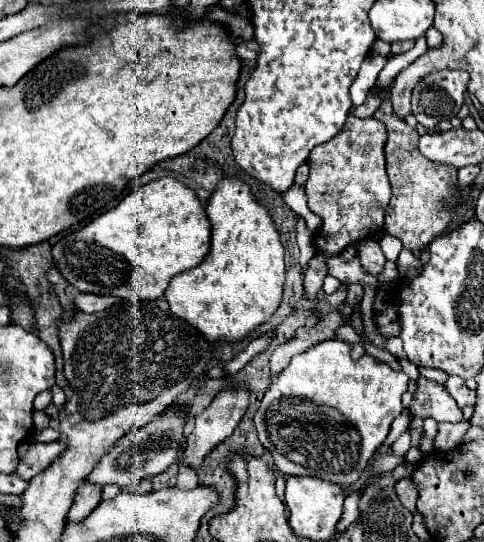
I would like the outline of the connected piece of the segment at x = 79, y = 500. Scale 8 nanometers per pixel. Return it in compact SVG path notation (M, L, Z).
M85 480L81 490L77 490L77 498L73 500L73 508L69 510L67 518L71 522L81 522L99 506L99 502L101 502L101 486Z

